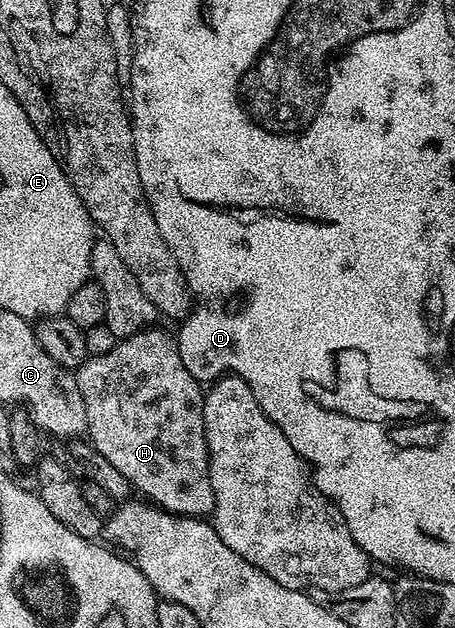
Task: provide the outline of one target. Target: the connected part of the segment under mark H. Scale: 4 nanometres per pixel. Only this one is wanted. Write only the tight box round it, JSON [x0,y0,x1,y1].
[75,325,213,517]

